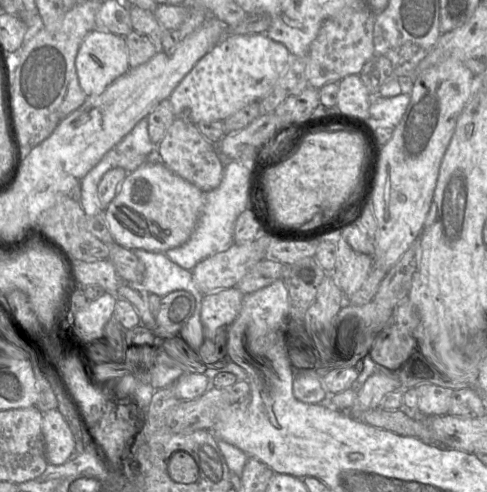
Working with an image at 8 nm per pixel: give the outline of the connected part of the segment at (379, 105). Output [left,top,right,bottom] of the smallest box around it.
[367,93,410,128]

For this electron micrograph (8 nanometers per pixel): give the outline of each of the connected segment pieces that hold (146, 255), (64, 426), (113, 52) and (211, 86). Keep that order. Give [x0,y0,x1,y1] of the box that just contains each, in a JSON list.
[[133,249,205,302],[42,409,75,465],[75,29,130,96],[169,33,289,124]]

